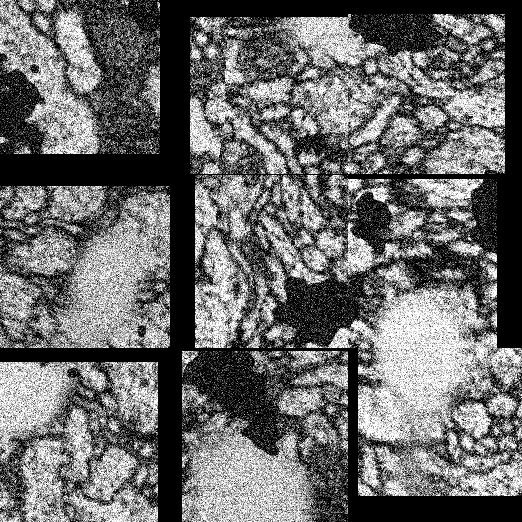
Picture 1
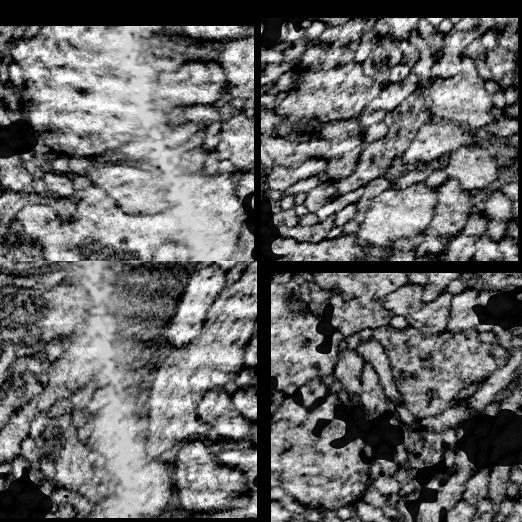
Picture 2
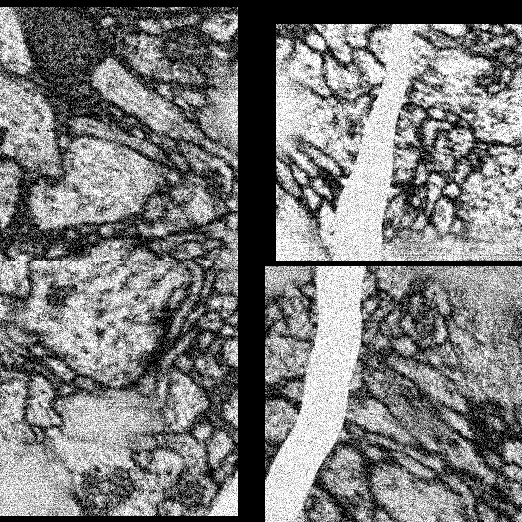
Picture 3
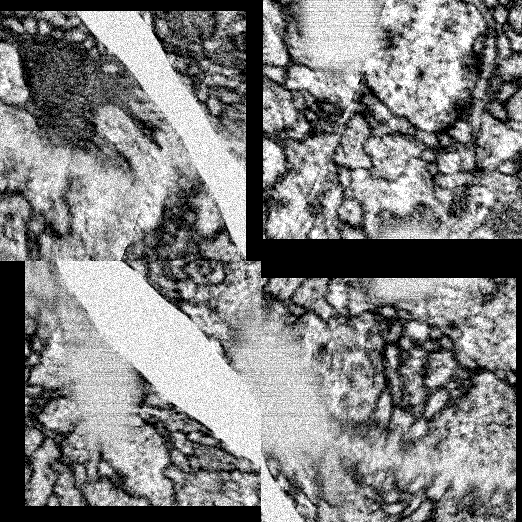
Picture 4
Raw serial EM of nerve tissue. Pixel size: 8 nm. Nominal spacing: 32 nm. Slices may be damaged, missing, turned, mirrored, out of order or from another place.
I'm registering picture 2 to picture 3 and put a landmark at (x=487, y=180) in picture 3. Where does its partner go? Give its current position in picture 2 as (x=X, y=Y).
(x=335, y=431)

